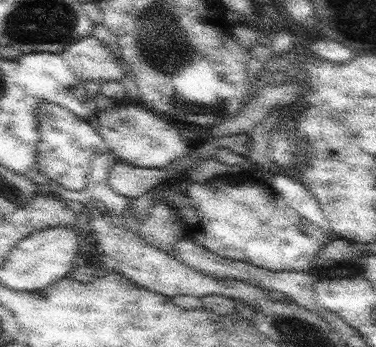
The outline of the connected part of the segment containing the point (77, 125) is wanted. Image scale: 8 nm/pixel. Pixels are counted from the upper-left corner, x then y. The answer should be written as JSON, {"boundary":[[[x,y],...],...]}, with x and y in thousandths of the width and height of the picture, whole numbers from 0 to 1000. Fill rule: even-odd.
{"boundary":[[[114,297],[98,320],[106,403],[98,421],[96,473],[104,493],[138,516],[149,542],[215,550],[234,524],[263,441],[285,441],[290,421],[215,329],[191,326],[152,297]]]}

